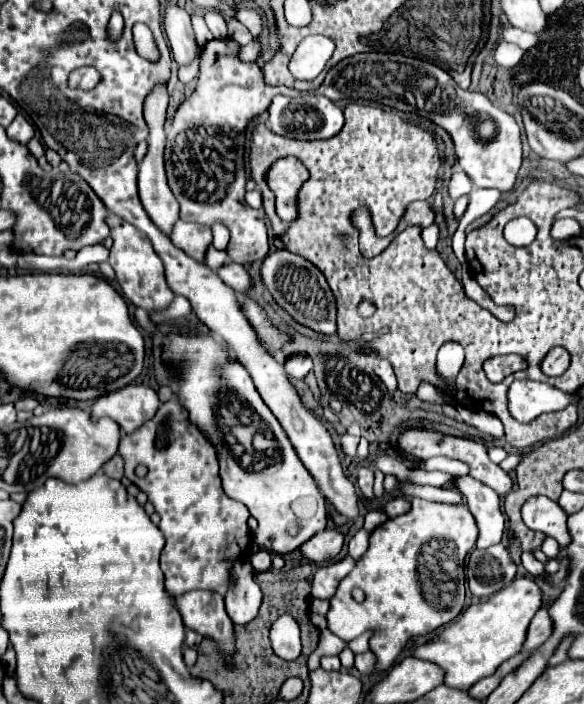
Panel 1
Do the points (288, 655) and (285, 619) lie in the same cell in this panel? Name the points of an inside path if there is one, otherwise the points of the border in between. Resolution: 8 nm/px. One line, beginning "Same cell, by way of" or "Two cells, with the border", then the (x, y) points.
Same cell, by way of (293, 639)

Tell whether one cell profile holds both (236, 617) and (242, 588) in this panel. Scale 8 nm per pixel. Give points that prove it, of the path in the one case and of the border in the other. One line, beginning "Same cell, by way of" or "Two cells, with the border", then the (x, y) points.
Same cell, by way of (240, 603)

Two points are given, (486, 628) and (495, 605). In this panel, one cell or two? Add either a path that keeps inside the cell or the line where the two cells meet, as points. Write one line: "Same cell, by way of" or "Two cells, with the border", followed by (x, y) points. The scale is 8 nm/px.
Same cell, by way of (497, 618)

